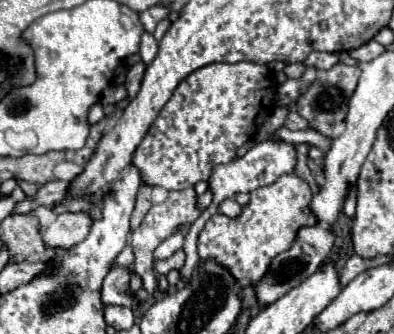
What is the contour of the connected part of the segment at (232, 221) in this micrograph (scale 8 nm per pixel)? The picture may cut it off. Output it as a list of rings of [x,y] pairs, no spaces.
[[[296,174],[282,176],[278,182],[250,192],[250,202],[242,208],[238,218],[214,214],[206,222],[198,236],[200,262],[216,258],[234,274],[240,286],[258,284],[264,278],[264,272],[268,272],[272,256],[292,248],[296,232],[304,228],[304,224],[316,224],[316,216],[308,212],[308,200],[312,200],[312,190]]]

